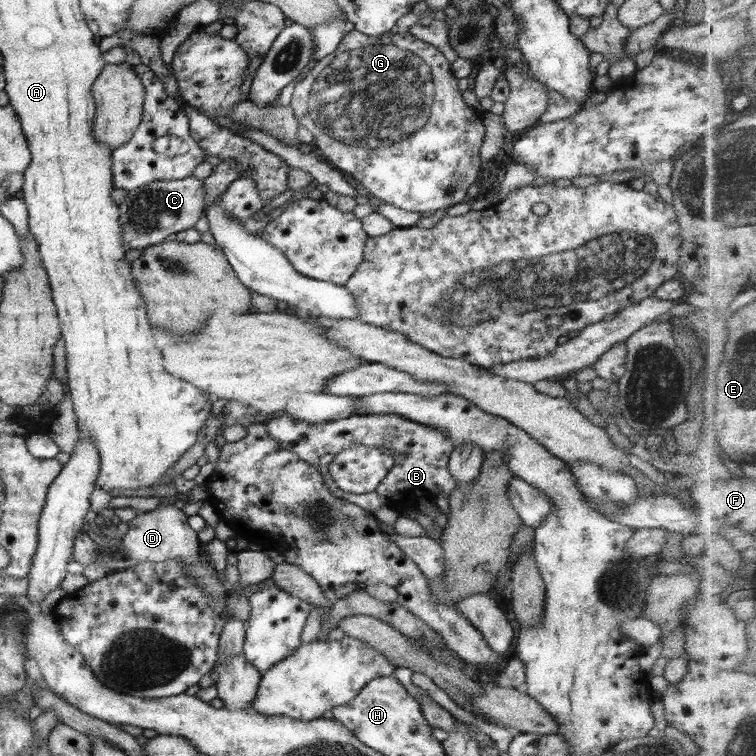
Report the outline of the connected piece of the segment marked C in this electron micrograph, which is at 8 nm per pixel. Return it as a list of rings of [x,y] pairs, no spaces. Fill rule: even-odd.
[[[193,176],[152,181],[128,191],[122,203],[118,204],[118,220],[122,222],[122,246],[126,246],[126,250],[145,249],[164,242],[170,234],[194,227],[207,208],[204,193],[204,180]]]

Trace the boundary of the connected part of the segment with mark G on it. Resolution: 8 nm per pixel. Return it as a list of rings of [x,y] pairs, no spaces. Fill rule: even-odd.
[[[352,30],[342,38],[340,48],[342,46],[348,48],[350,52],[342,52],[332,62],[319,61],[312,65],[294,87],[291,106],[299,125],[304,126],[314,136],[312,146],[315,153],[342,173],[351,173],[366,188],[374,202],[392,203],[392,205],[408,212],[434,212],[440,208],[449,208],[466,201],[468,187],[476,182],[482,169],[482,160],[479,154],[485,138],[485,127],[482,123],[483,112],[480,109],[474,110],[466,104],[462,92],[458,89],[458,79],[452,73],[450,62],[446,60],[442,52],[404,31],[396,35],[386,33],[371,37]]]

